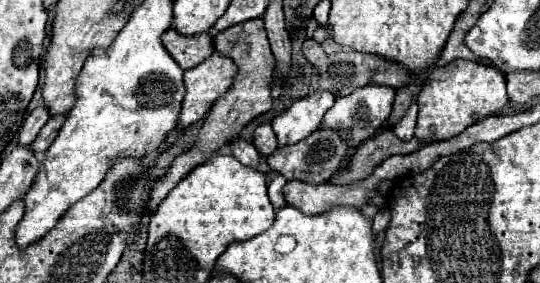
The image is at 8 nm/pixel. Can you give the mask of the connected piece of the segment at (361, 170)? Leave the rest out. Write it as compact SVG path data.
M383 130L375 138L367 140L351 156L349 166L345 170L337 172L333 178L329 178L329 182L333 182L333 184L353 184L353 182L359 182L359 180L367 178L389 156L411 154L411 152L415 152L421 146L423 144L417 142L415 138L405 142L405 140L399 140L391 130Z

